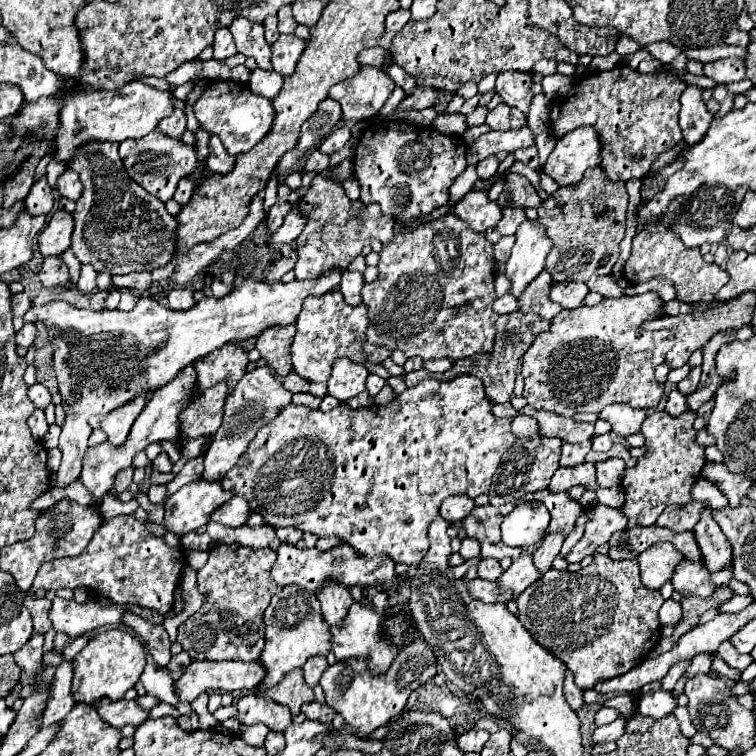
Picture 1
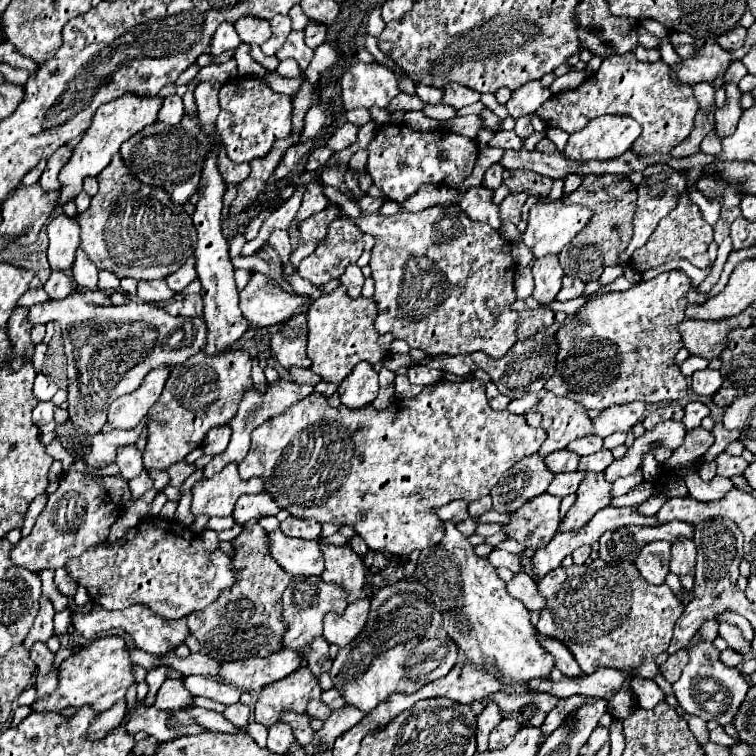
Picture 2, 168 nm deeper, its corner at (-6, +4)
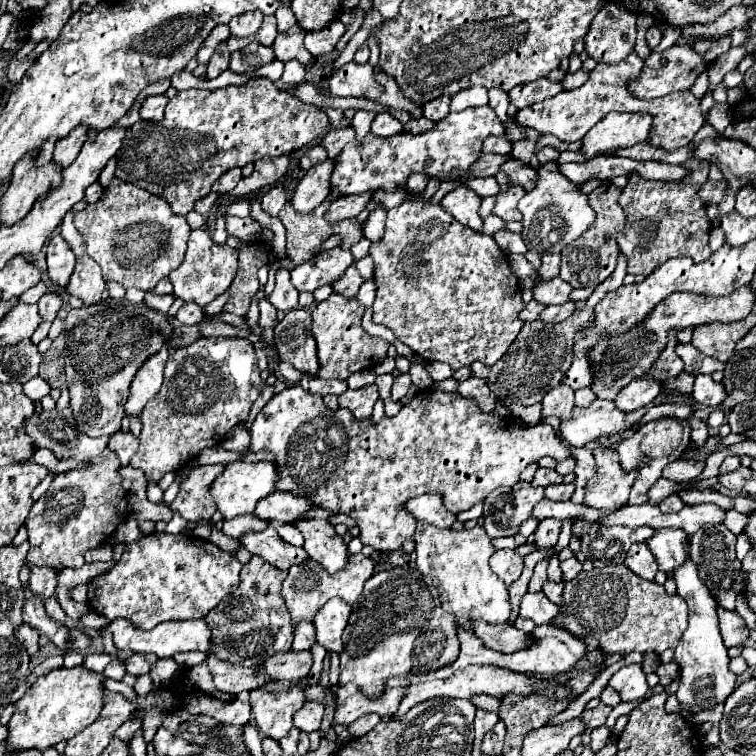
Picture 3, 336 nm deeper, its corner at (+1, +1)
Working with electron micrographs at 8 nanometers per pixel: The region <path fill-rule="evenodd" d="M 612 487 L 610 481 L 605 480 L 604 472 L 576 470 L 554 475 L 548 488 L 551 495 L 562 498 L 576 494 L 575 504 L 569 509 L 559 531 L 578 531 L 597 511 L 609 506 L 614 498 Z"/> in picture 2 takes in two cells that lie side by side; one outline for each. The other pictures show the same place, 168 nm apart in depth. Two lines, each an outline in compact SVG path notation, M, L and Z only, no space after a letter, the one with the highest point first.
M580 470L554 475L553 481L551 481L549 485L548 492L551 495L558 496L558 498L576 494L585 476L587 476L587 472Z
M587 472L577 490L575 504L569 509L559 531L578 531L597 511L609 506L614 498L612 487L610 481L605 480L604 472Z

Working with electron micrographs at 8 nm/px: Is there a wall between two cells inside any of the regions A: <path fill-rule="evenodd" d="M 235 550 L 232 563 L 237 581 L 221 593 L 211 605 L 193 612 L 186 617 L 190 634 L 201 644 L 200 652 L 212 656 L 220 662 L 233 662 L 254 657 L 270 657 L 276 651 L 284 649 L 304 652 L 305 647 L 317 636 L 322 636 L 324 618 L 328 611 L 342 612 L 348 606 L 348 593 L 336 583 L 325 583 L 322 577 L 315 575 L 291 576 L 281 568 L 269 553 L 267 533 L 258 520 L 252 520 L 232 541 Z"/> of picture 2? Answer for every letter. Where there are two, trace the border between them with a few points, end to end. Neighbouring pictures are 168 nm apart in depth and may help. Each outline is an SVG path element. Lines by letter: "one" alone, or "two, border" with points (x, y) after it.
A: two, border (292, 576), (281, 593), (282, 619), (286, 625), (282, 638), (283, 647)

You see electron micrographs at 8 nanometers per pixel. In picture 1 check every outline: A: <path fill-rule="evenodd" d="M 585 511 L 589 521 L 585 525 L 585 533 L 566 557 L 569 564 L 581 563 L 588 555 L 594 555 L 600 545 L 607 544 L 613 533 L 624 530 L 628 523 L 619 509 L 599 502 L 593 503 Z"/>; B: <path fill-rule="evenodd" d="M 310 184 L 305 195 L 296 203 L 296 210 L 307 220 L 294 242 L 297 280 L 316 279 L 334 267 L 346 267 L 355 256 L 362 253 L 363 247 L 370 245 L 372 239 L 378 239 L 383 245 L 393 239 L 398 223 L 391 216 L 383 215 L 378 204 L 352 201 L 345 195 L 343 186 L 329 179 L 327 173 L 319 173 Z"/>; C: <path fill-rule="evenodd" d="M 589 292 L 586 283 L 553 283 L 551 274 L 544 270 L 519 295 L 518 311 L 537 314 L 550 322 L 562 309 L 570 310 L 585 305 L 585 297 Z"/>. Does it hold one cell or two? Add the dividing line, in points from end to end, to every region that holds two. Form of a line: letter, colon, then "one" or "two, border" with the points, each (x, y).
A: one
B: one
C: two, border (553, 283), (549, 287), (548, 296), (562, 308)

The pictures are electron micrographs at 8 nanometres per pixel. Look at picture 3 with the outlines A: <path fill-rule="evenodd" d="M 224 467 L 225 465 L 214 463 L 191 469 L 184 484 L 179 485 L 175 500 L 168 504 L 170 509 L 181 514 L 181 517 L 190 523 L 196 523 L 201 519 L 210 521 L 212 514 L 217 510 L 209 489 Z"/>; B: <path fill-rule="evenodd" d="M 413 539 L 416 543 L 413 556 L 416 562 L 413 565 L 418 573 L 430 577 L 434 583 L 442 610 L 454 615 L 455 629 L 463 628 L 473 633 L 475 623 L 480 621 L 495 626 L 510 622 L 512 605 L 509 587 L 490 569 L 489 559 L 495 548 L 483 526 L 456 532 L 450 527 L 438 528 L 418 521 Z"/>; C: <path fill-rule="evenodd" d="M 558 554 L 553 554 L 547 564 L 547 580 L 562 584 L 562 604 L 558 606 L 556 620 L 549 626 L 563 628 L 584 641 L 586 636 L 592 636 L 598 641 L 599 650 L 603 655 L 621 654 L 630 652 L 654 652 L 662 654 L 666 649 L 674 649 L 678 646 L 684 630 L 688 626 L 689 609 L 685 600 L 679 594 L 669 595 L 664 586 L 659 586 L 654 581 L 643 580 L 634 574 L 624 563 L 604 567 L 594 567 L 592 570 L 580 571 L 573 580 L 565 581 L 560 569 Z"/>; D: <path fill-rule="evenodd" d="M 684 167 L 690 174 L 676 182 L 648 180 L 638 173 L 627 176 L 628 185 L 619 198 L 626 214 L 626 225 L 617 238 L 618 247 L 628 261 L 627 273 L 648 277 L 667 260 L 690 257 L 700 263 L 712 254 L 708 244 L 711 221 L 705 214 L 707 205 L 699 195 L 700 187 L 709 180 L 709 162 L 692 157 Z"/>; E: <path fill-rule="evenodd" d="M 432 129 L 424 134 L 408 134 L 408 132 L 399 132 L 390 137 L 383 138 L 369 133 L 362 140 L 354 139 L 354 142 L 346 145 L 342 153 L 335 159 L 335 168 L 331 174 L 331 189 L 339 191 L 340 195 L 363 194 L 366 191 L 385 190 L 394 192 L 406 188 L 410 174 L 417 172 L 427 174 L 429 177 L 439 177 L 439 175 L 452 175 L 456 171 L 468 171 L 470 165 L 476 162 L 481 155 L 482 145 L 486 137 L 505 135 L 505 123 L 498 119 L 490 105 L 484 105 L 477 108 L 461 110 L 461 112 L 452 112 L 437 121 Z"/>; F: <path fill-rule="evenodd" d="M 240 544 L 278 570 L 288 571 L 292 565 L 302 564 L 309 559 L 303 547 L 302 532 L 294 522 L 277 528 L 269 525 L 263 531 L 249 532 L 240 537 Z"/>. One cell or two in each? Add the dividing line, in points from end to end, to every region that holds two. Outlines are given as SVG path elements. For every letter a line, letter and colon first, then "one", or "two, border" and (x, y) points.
A: one
B: one
C: one
D: one
E: one
F: two, border (276, 528), (277, 533), (287, 543), (302, 547)

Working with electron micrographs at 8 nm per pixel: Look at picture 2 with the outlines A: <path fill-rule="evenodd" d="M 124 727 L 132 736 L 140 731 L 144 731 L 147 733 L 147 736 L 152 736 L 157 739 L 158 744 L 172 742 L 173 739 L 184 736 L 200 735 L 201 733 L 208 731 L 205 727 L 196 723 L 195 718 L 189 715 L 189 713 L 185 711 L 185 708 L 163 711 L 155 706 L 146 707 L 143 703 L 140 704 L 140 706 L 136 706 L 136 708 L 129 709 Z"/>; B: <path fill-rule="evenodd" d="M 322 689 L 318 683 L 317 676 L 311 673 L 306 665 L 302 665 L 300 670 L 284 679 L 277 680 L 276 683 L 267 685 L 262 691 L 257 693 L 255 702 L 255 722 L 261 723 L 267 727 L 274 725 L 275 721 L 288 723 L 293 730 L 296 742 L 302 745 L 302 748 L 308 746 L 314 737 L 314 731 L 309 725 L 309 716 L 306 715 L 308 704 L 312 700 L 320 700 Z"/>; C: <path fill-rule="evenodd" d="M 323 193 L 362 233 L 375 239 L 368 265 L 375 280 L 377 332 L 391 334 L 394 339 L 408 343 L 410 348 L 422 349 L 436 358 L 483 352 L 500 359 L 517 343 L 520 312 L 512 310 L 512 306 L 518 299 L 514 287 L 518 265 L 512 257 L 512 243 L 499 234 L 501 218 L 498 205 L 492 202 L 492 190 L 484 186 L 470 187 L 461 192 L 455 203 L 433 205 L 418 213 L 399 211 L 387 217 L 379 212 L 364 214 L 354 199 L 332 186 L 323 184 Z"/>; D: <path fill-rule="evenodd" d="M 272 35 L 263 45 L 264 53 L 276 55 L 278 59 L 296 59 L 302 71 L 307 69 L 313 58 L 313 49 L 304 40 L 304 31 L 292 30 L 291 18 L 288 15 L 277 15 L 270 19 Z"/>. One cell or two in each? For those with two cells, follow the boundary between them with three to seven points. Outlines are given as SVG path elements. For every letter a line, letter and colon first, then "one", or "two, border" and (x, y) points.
A: one
B: two, border (305, 714), (284, 711), (278, 719)
C: two, border (457, 202), (457, 205), (470, 218), (487, 223), (497, 230)
D: two, border (292, 30), (275, 52), (276, 54)

